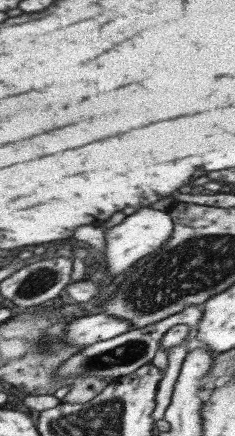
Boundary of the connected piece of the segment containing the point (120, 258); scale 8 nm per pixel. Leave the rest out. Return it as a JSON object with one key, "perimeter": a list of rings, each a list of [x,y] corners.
{"perimeter":[[[139,208],[131,216],[125,216],[121,224],[114,225],[105,233],[105,250],[101,252],[107,264],[107,276],[115,277],[125,272],[129,266],[133,266],[139,258],[154,252],[169,238],[172,231],[172,220],[165,210],[151,210],[151,208]]]}

